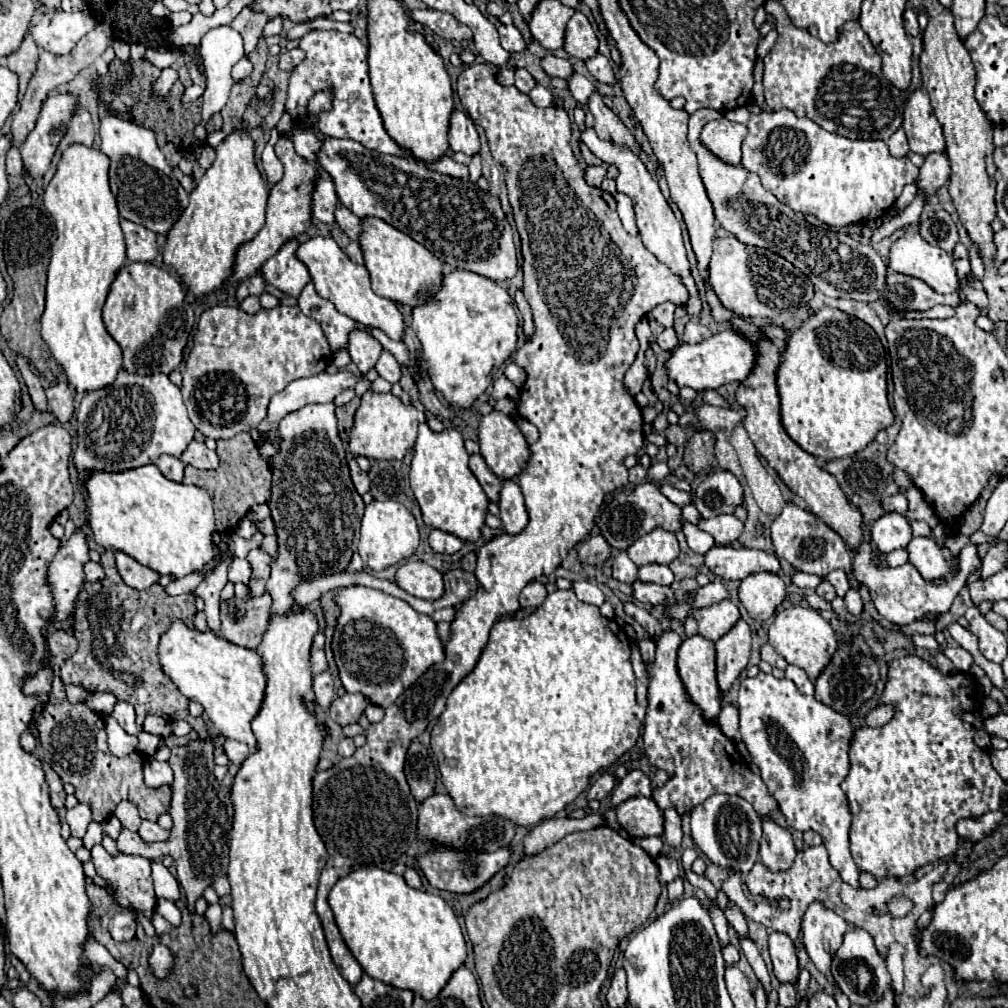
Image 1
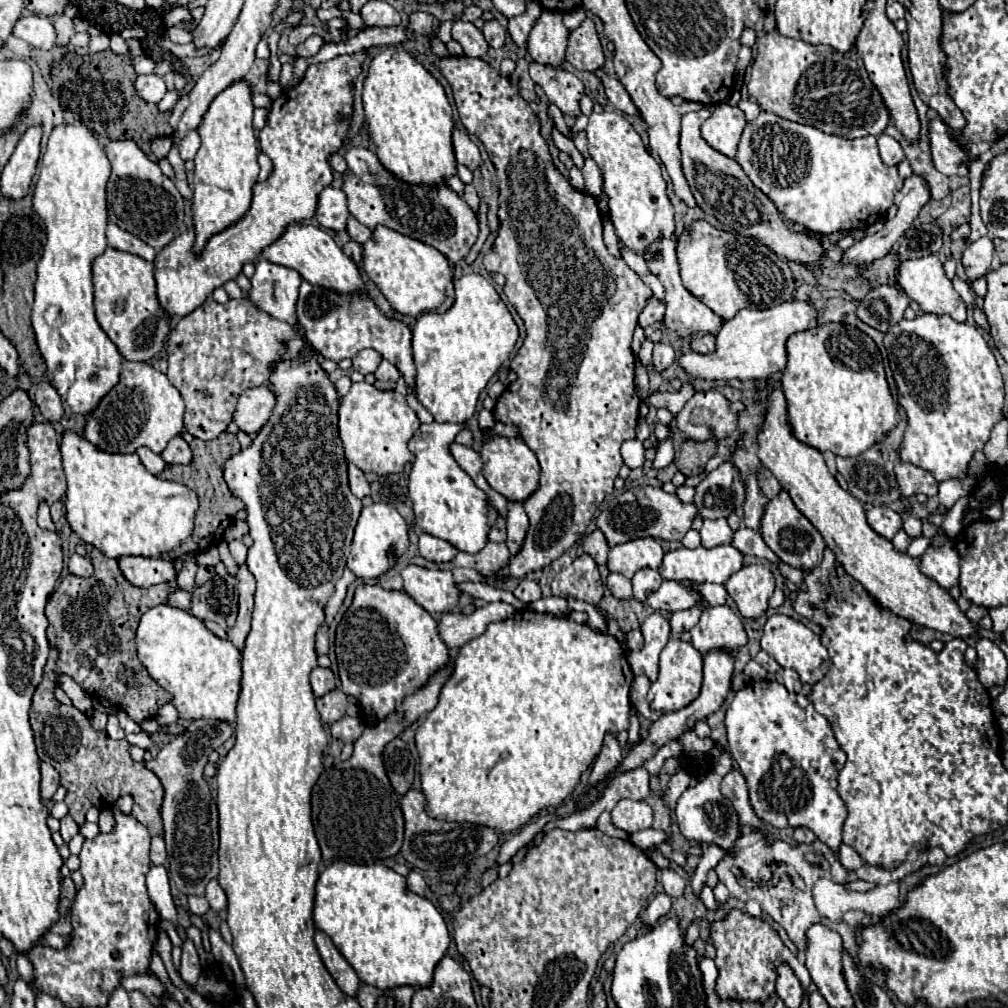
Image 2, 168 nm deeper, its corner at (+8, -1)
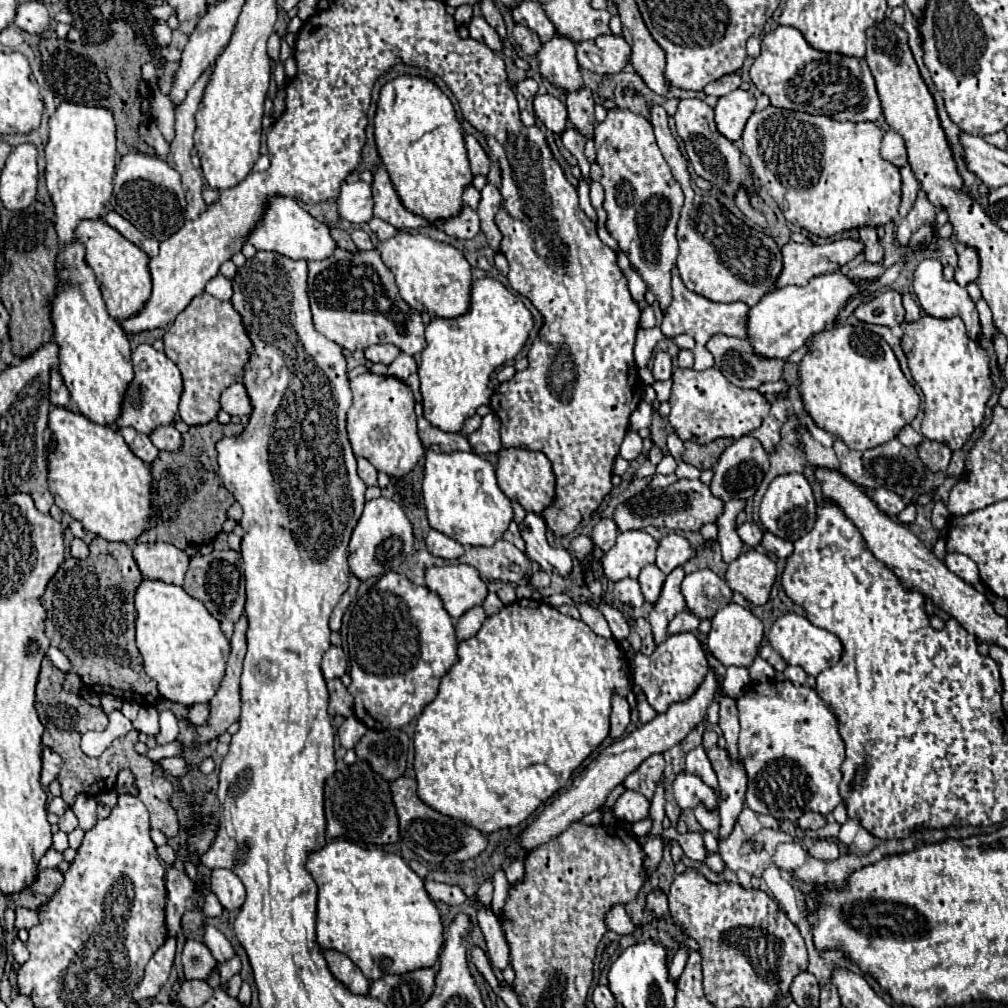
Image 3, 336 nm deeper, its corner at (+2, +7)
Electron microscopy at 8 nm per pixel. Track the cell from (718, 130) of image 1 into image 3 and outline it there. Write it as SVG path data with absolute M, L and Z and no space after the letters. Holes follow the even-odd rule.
M734 90L718 98L718 104L714 108L718 132L728 140L738 142L742 138L746 120L754 112L754 106L756 106L756 98L744 90Z

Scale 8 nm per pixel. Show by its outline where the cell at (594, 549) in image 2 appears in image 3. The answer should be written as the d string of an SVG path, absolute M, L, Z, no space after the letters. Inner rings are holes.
M612 518L600 520L600 522L594 526L594 530L592 530L592 542L594 542L604 554L614 548L616 538L618 538L618 526L614 524Z

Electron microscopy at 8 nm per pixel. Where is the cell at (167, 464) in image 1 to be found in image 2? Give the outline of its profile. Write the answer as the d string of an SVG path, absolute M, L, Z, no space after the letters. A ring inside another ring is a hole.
M140 446L140 450L136 450L136 454L140 456L140 462L144 464L144 468L150 474L154 474L154 476L158 476L164 470L164 466L166 466L166 462L158 454L154 454L152 450L148 450L146 446Z

